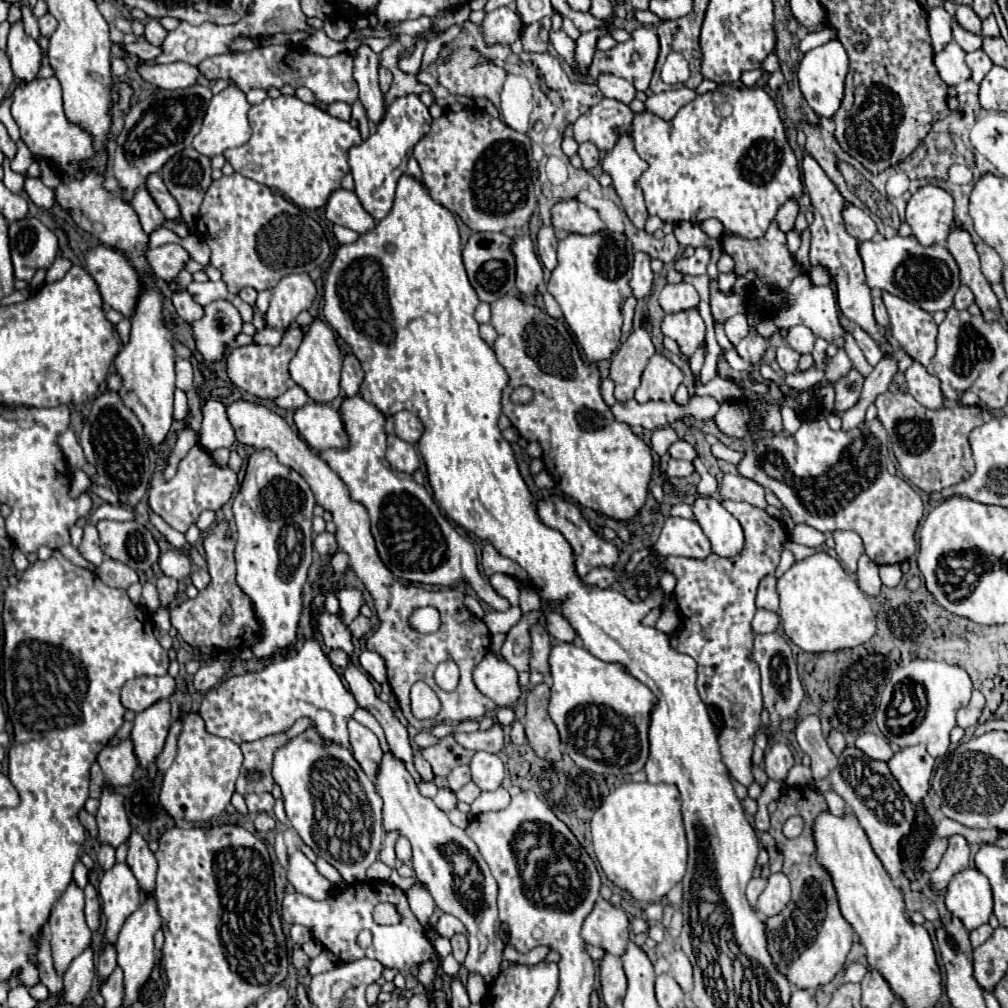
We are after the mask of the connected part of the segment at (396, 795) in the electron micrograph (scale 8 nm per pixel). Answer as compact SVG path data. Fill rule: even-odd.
M385 751L381 763L377 765L375 787L383 800L383 829L385 833L397 831L407 837L413 847L413 869L421 883L431 891L437 907L443 913L455 915L469 931L469 953L465 957L465 969L477 971L485 977L487 983L499 975L503 939L499 935L501 923L497 917L497 881L493 879L487 863L483 861L477 845L469 835L455 827L447 815L433 803L433 799L419 793L417 783L411 773L405 769L405 763L395 759L393 753ZM453 859L453 863L451 863ZM457 861L469 861L465 869L455 867Z

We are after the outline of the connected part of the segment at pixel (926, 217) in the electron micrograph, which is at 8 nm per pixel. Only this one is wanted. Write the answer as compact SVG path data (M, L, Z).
M925 185L907 203L907 217L921 245L945 243L953 225L953 197L935 185Z

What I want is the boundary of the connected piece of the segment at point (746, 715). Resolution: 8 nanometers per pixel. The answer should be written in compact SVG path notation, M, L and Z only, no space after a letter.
M721 501L721 505L731 507L733 517L741 523L745 531L745 547L741 555L731 559L717 555L709 555L705 561L685 557L665 559L665 567L675 571L677 577L675 597L683 619L683 631L679 631L679 635L673 635L669 641L675 651L685 653L697 661L697 689L701 701L707 707L719 707L723 717L723 733L719 735L723 763L741 785L749 787L753 781L751 751L761 727L759 715L763 709L759 671L757 663L751 659L755 637L751 631L751 619L757 610L757 587L765 575L775 573L789 535L785 531L785 525L779 519L771 517L765 509L735 501Z

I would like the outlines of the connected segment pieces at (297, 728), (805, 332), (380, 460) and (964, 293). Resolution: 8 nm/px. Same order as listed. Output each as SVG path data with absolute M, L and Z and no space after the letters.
M301 717L287 733L271 735L271 737L253 741L253 743L241 743L243 765L239 771L235 791L241 795L271 793L273 785L275 785L271 767L273 767L273 755L275 755L277 747L283 747L289 739L305 733L311 727L313 727L313 721L309 717Z
M795 325L795 327L787 329L785 343L791 349L795 349L797 353L811 353L813 351L813 343L815 343L815 337L813 337L813 333L805 325Z
M361 395L345 397L339 407L349 445L345 449L325 449L321 459L343 479L355 501L363 503L371 517L371 533L377 543L377 551L383 563L401 581L425 583L425 585L445 585L451 587L459 581L473 585L479 599L483 599L495 611L507 611L511 605L501 597L477 569L477 557L473 545L463 539L453 525L443 519L441 509L427 493L427 489L409 473L395 471L385 459L385 417L373 407L373 403L361 399Z
M961 285L961 287L959 287L959 291L955 293L953 307L961 311L961 309L967 309L971 303L973 303L973 293L971 293L971 289L969 289L969 287L965 287L965 285Z

